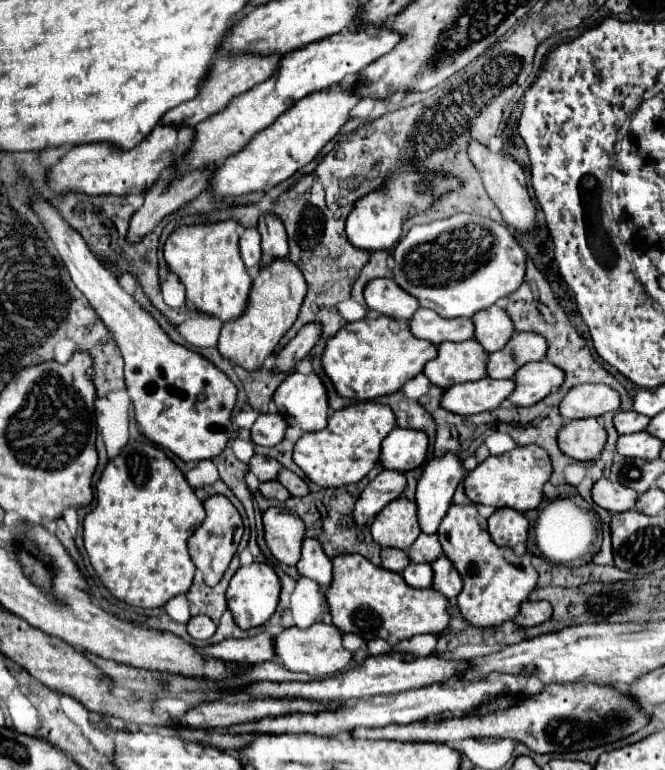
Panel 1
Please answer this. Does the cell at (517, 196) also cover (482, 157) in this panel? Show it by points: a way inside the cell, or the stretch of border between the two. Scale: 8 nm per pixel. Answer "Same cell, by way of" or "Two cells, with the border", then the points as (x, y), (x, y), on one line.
Same cell, by way of (499, 177)

